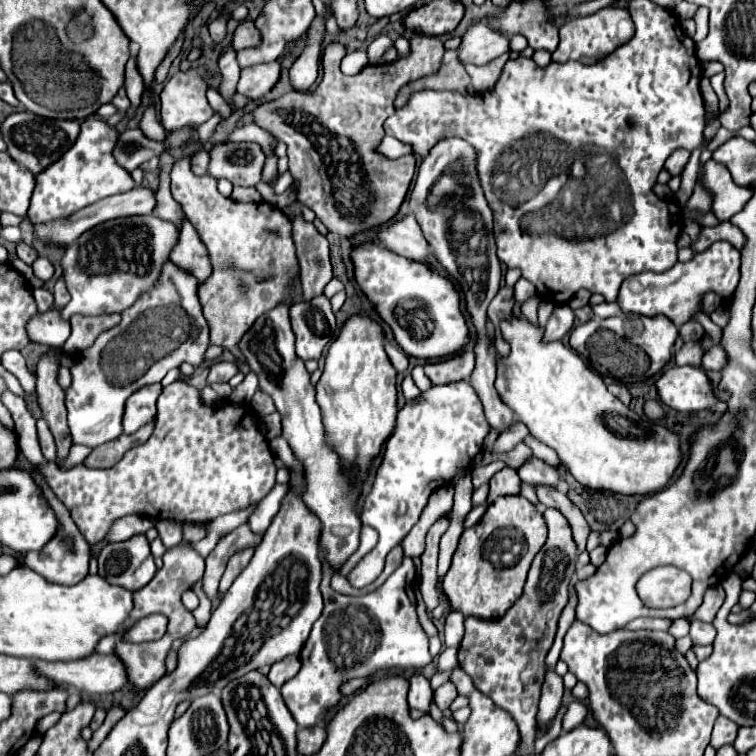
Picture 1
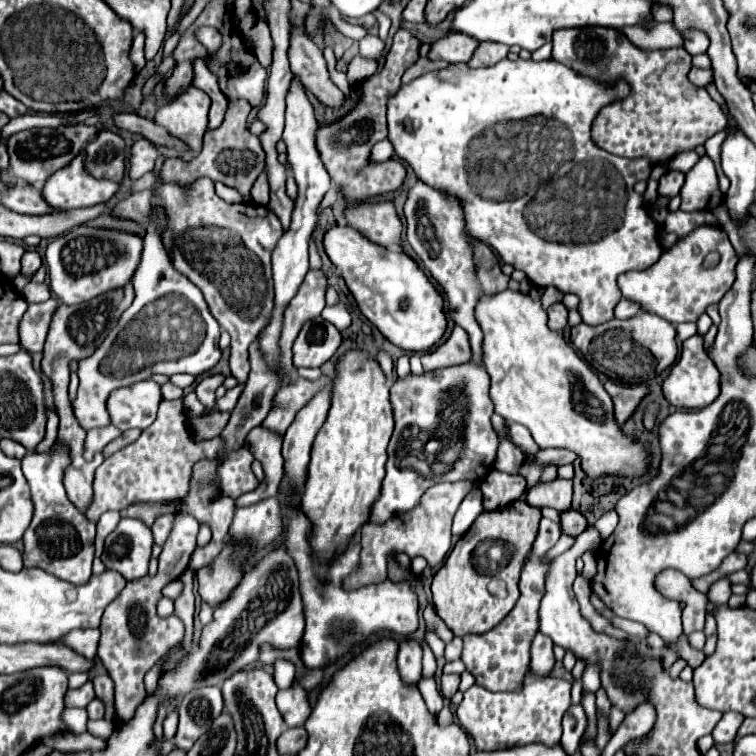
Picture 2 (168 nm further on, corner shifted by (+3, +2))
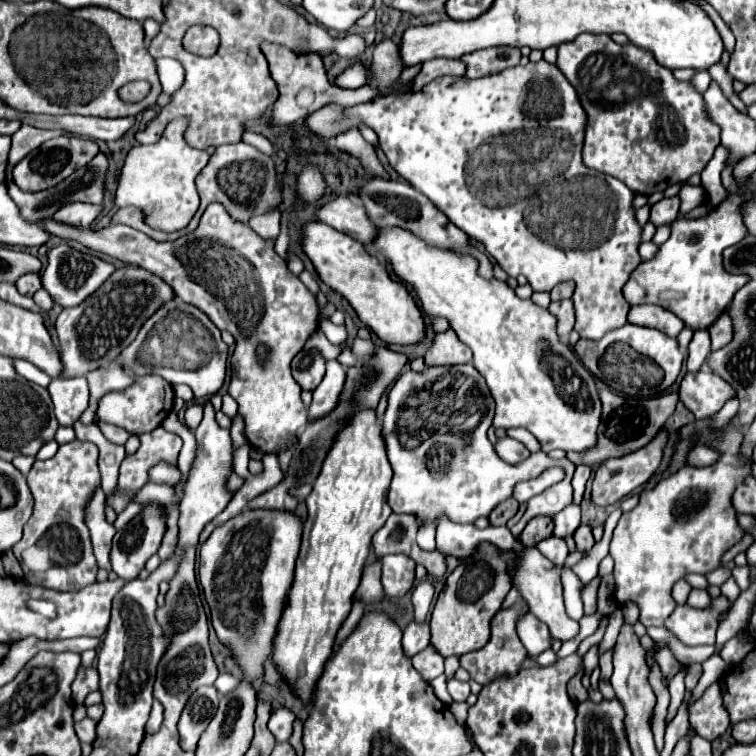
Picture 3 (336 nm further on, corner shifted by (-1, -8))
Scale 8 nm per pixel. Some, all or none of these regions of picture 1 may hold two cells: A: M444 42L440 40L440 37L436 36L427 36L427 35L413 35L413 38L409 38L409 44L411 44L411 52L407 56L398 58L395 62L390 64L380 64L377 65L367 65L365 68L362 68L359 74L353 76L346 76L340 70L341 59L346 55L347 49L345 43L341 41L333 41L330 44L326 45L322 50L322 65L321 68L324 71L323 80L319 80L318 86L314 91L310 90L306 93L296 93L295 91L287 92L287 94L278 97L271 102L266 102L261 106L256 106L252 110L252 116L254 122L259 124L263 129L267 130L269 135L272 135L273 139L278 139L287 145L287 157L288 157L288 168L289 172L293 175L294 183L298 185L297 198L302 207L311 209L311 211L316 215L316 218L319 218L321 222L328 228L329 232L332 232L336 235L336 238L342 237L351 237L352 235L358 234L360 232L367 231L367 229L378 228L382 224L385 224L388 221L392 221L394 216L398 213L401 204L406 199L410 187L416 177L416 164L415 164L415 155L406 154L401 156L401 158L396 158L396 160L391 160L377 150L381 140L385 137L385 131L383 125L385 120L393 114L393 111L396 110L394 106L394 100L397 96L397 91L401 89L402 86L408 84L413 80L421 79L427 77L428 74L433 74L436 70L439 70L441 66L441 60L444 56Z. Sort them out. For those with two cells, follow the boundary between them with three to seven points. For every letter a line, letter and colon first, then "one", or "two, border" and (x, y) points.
A: one

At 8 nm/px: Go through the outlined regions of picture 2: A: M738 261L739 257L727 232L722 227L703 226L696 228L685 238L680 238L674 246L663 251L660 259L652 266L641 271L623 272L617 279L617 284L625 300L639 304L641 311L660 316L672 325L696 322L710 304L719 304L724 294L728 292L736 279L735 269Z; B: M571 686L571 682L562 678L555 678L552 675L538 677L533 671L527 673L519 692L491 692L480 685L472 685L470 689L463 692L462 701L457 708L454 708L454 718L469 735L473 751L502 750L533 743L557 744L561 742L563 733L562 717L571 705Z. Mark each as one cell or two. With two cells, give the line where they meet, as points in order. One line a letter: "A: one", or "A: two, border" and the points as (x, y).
A: one
B: one

